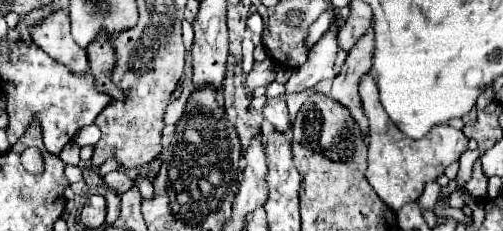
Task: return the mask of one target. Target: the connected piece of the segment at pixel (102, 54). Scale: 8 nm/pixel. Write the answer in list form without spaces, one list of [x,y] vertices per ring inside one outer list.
[[[100,35],[100,39],[96,39],[96,43],[90,43],[90,47],[86,49],[86,55],[88,55],[90,71],[96,81],[94,83],[96,89],[100,93],[120,99],[120,89],[110,81],[110,71],[112,71],[112,63],[114,63],[110,39],[104,39],[104,35]]]

